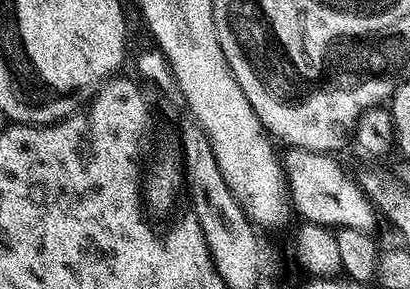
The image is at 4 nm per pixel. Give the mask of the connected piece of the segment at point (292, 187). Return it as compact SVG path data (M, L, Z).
M291 149L282 156L283 173L287 176L287 192L291 195L291 206L296 216L300 215L300 220L309 223L319 223L322 227L338 229L341 227L352 227L358 231L374 232L374 227L378 225L380 216L377 208L371 202L371 198L363 192L362 186L355 183L347 176L347 171L335 160L336 156L322 151L301 151Z

